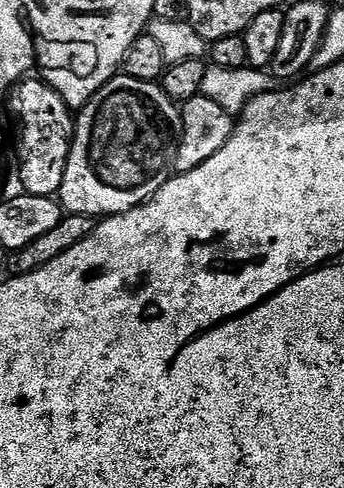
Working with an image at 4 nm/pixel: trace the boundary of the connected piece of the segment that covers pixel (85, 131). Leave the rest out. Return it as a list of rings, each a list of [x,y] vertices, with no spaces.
[[[122,73],[116,74],[78,112],[69,161],[57,196],[64,212],[92,217],[120,215],[155,196],[173,174],[180,123],[180,108],[164,93],[158,82],[146,83]]]

